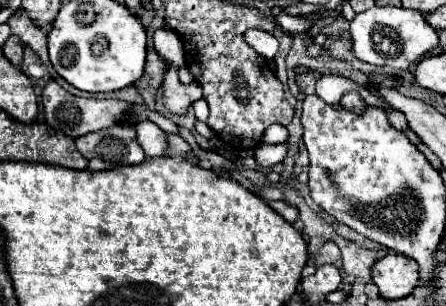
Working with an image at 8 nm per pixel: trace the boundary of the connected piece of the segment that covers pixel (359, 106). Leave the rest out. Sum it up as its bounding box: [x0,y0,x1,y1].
[341,91,367,115]

